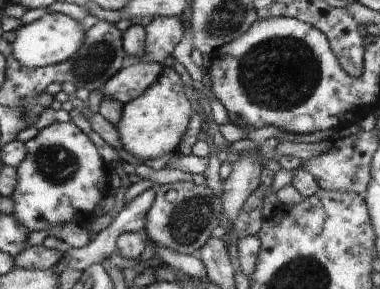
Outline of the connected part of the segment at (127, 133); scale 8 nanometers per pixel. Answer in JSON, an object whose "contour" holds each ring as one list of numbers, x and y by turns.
{"contour":[[173,67,163,68,159,78,141,96,123,105,121,120,116,124,116,129,127,152,147,160,178,150,194,112,185,95,184,83]]}

